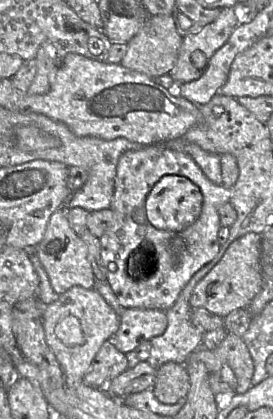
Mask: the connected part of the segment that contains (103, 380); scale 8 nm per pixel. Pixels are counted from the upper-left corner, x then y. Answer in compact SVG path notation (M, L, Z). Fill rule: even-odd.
M111 341L103 343L86 372L83 383L103 389L107 383L128 369L126 355L120 352Z

